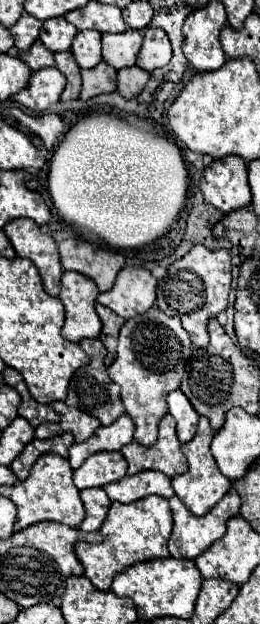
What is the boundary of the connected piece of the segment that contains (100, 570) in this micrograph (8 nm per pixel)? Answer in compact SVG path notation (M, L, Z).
M149 495L145 499L133 501L133 503L117 503L113 501L107 513L107 519L103 521L99 533L103 535L103 543L77 543L75 555L81 561L85 569L85 577L101 591L111 589L113 577L123 571L125 567L147 561L147 559L159 559L169 557L167 541L173 529L171 509L169 503L163 497Z

